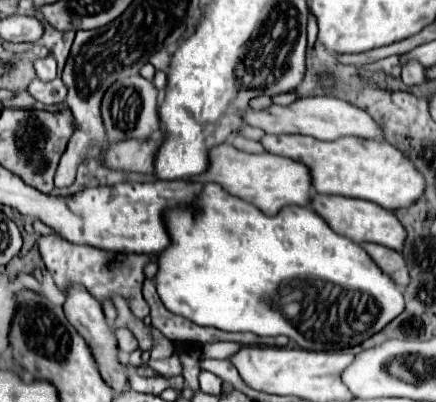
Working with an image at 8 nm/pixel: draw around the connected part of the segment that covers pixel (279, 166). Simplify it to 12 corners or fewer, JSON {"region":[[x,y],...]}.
{"region":[[211,149],[209,171],[225,191],[277,215],[309,205],[311,173],[273,153]]}

